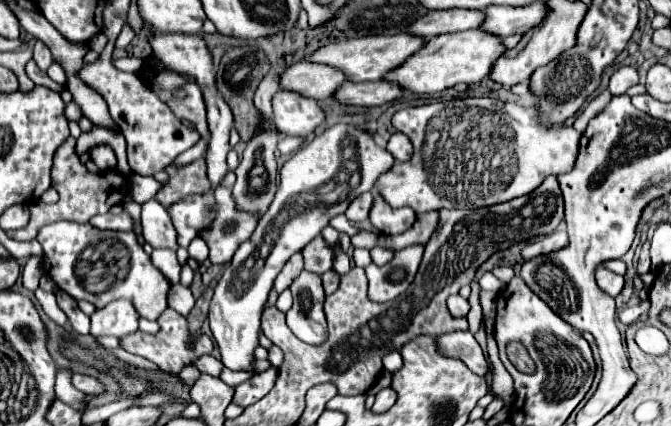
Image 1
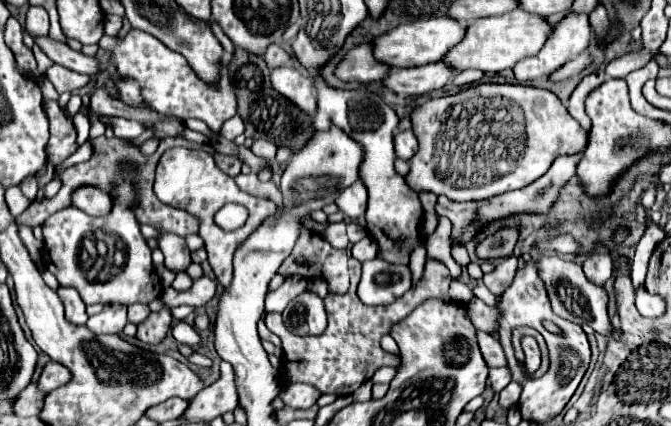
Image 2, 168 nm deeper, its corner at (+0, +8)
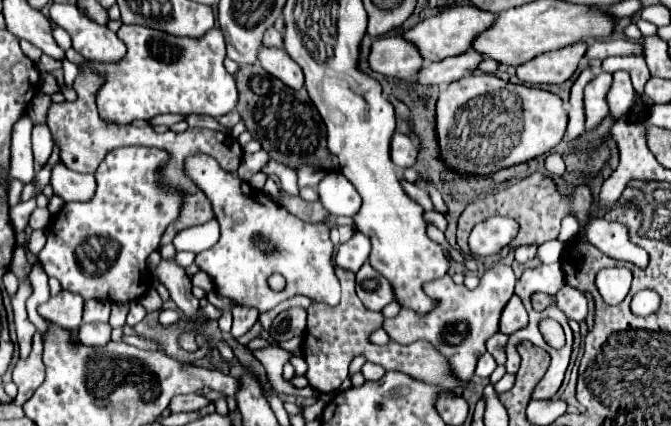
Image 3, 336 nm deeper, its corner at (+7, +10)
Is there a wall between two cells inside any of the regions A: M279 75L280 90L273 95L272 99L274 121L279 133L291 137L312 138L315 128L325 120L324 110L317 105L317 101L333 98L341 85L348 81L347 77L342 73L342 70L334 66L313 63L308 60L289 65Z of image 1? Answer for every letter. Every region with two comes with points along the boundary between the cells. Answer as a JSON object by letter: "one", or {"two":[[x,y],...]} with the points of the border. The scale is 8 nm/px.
{"A":{"two":[[280,89],[294,90],[316,101]]}}

